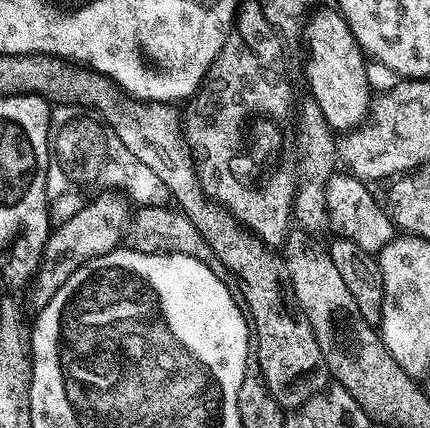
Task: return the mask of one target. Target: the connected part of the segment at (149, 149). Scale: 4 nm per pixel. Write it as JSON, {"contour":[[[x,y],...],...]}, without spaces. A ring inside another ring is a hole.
{"contour":[[[87,68],[82,71],[82,103],[80,102],[80,105],[82,107],[84,107],[83,105],[90,106],[94,110],[90,111],[99,116],[100,121],[113,130],[115,136],[119,136],[119,140],[123,140],[127,152],[131,152],[131,156],[135,156],[135,160],[143,160],[143,164],[147,164],[147,168],[151,168],[151,172],[155,172],[159,176],[159,180],[165,182],[165,187],[169,189],[176,209],[185,214],[187,220],[191,220],[191,224],[195,224],[195,228],[199,230],[199,236],[203,236],[203,240],[209,246],[209,253],[215,262],[217,258],[216,265],[222,271],[224,271],[223,269],[230,270],[241,281],[241,294],[245,297],[243,306],[247,311],[248,321],[251,323],[251,338],[255,343],[255,361],[261,369],[265,386],[271,396],[278,405],[289,412],[298,409],[304,402],[316,397],[330,385],[331,375],[323,360],[323,352],[319,352],[315,332],[311,332],[311,324],[295,300],[289,272],[285,269],[280,257],[275,258],[272,255],[274,253],[266,249],[256,237],[245,233],[229,211],[202,190],[196,178],[194,167],[188,160],[189,154],[183,139],[183,122],[178,111],[176,114],[173,111],[174,107],[169,104],[143,102],[127,97],[109,78],[104,78],[101,74],[96,74]]]}

